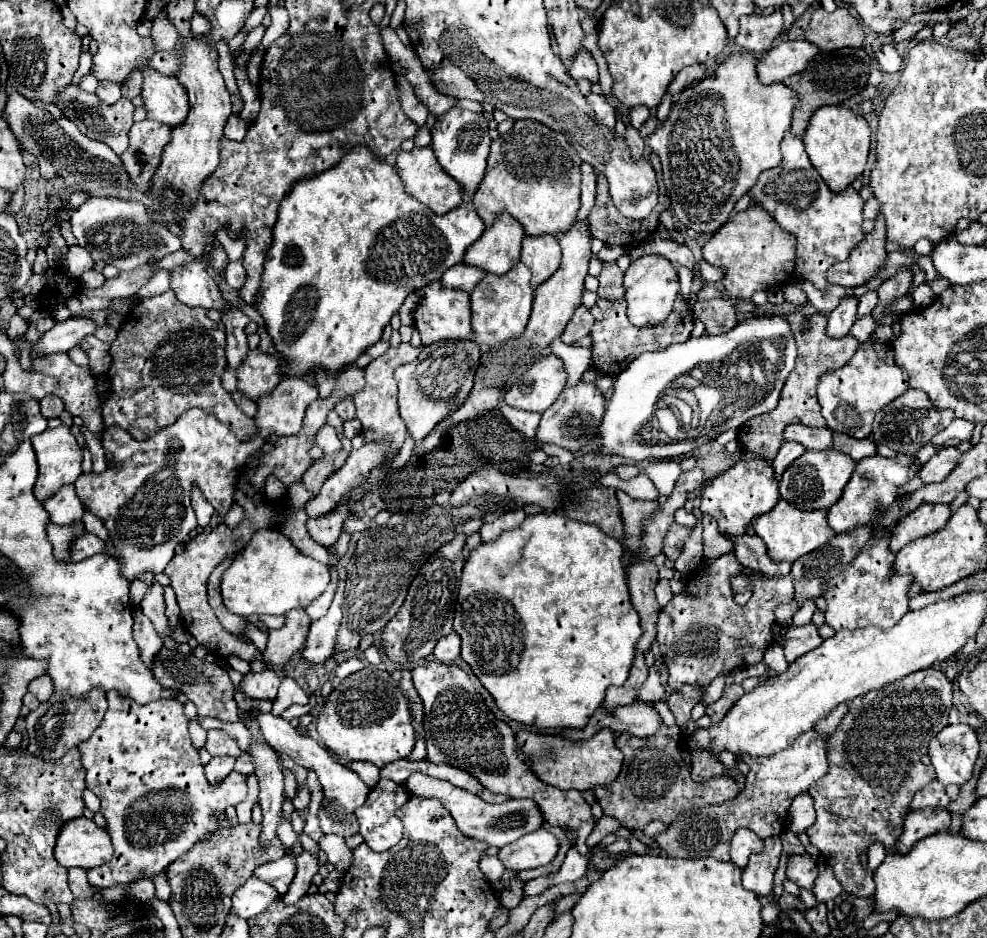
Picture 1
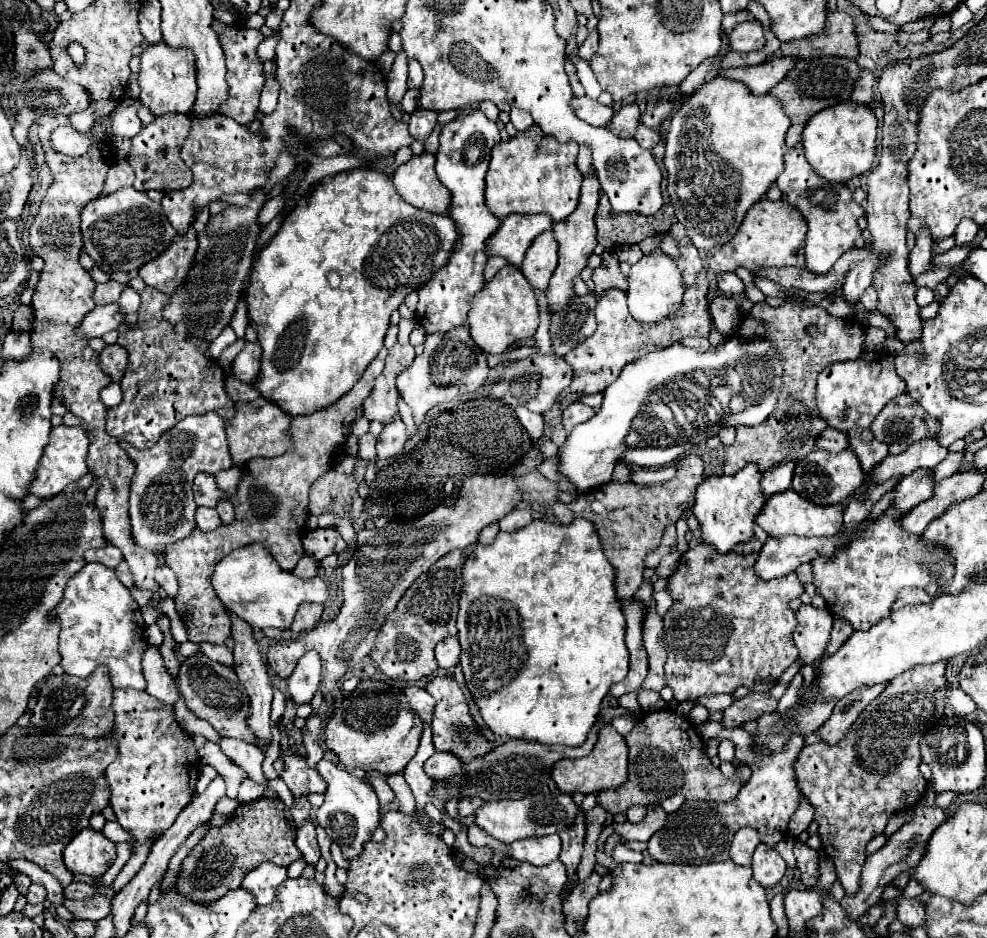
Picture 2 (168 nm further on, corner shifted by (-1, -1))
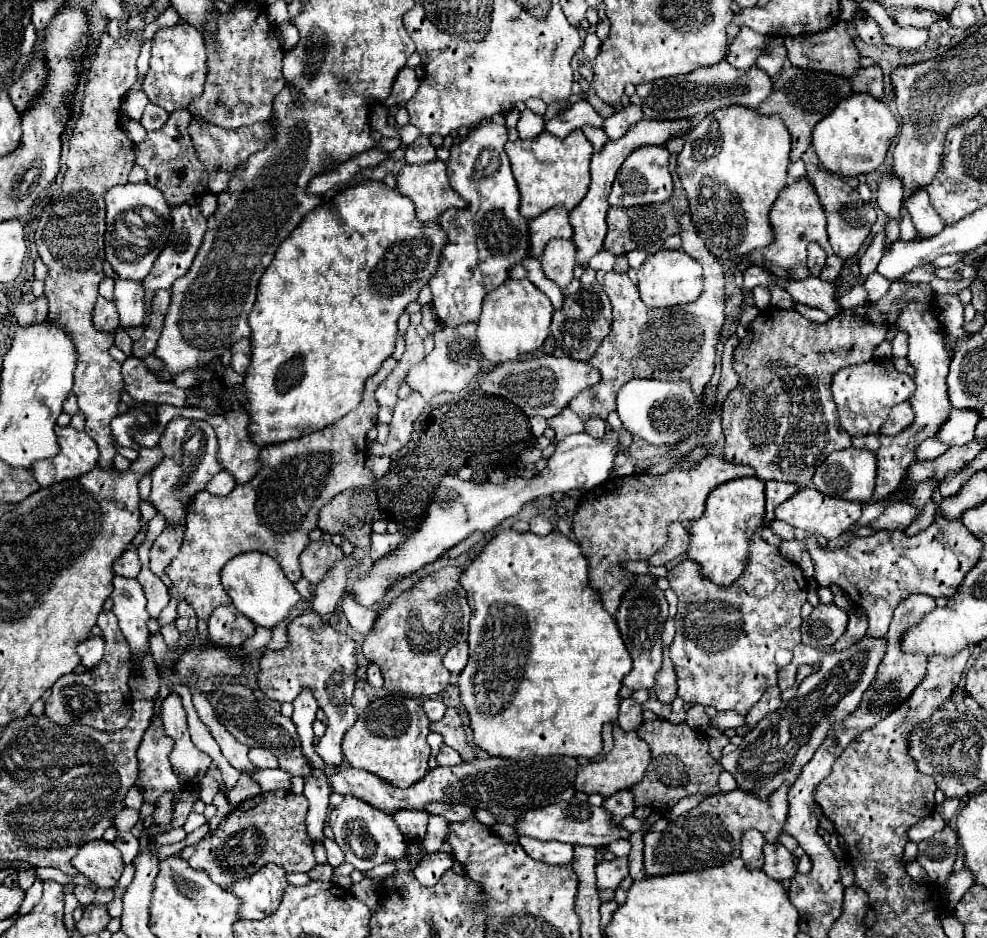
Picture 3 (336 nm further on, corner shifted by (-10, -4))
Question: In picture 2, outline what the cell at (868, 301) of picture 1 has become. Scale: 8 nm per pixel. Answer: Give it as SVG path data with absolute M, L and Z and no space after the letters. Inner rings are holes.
M870 285L864 293L862 293L862 297L860 297L860 303L868 309L868 311L874 311L876 309L876 303L878 303L878 295L876 295L876 289Z

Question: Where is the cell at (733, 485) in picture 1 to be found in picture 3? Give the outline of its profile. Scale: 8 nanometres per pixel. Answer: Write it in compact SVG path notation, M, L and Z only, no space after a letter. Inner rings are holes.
M749 476L729 480L711 492L705 504L703 516L689 528L691 544L689 558L699 562L703 576L719 586L727 586L739 578L747 564L751 540L761 532L765 524L765 482Z

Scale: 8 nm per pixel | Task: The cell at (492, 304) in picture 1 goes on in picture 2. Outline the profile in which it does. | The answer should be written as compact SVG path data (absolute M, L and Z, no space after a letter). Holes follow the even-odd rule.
M512 265L498 271L484 285L484 289L476 293L472 299L472 309L468 313L470 335L486 355L504 353L512 343L530 339L536 333L538 323L538 301L534 297L532 285L526 281L522 271Z

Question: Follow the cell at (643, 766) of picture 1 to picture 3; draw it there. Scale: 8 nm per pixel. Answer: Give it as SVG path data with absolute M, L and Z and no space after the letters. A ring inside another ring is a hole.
M655 718L647 720L641 724L637 730L639 738L645 740L651 748L651 762L649 768L639 784L629 788L633 794L635 806L647 806L647 808L673 808L681 798L691 796L691 794L721 794L719 790L719 774L721 774L721 764L709 754L707 746L707 736L699 730L689 728L685 722L681 724L671 724L669 720Z

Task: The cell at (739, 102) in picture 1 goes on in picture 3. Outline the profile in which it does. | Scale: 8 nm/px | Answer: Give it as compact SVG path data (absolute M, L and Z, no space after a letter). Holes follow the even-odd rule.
M733 104L731 108L719 108L707 114L697 126L685 134L687 142L677 156L675 172L681 178L683 190L689 198L689 214L703 238L707 250L719 260L735 260L755 248L763 248L773 240L769 226L769 210L777 200L779 192L787 186L787 166L791 134L783 124L781 116L759 114L753 108Z

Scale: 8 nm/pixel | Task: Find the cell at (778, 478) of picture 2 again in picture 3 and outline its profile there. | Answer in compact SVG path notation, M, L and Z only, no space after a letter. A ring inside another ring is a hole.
M769 480L767 488L765 488L765 496L767 496L767 514L765 514L765 518L773 520L773 510L781 502L785 502L787 498L791 498L797 490L799 490L799 484L783 484L783 482Z

